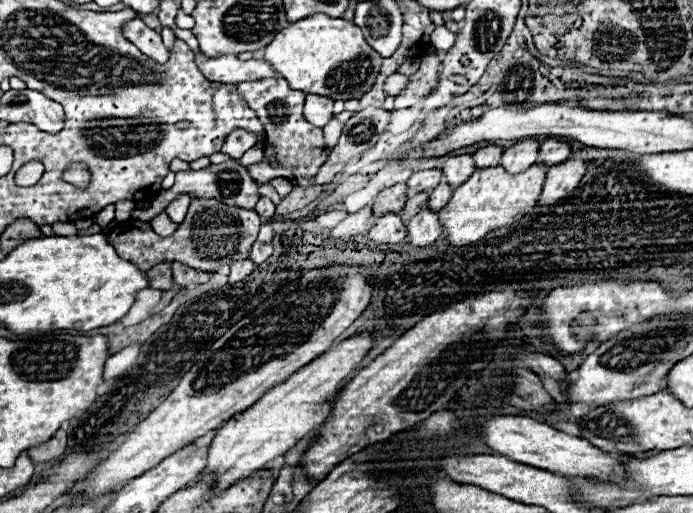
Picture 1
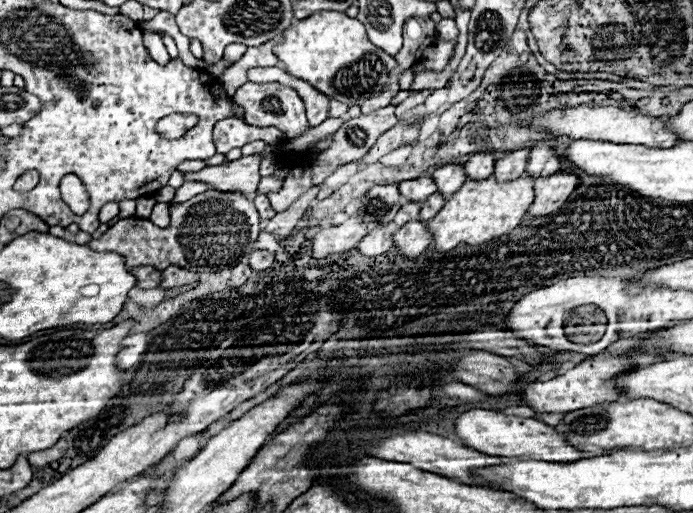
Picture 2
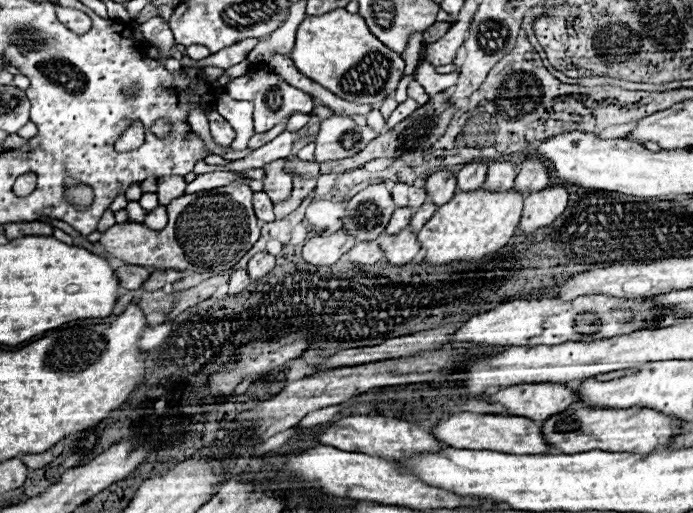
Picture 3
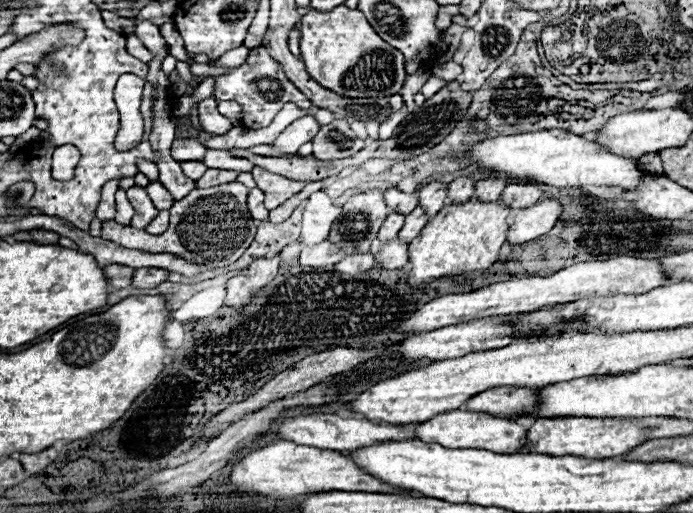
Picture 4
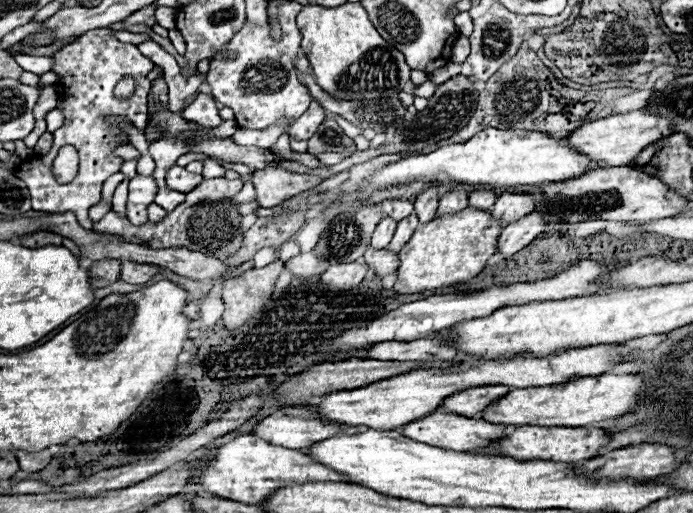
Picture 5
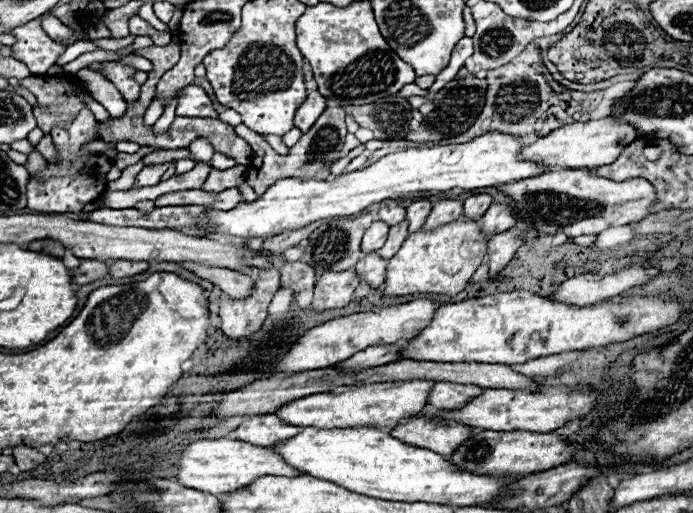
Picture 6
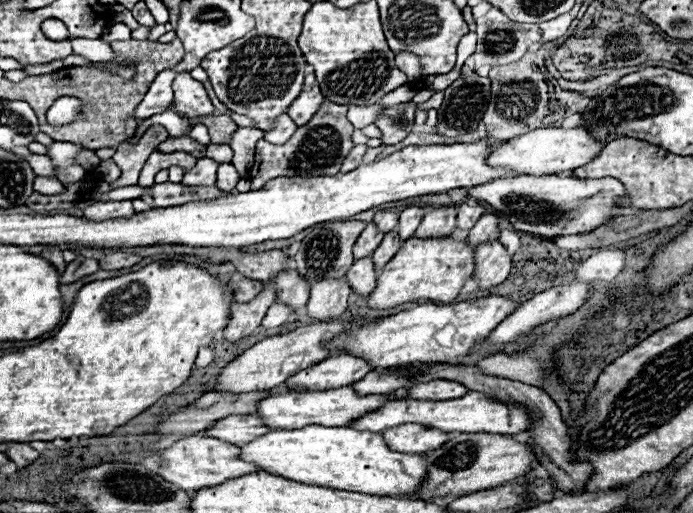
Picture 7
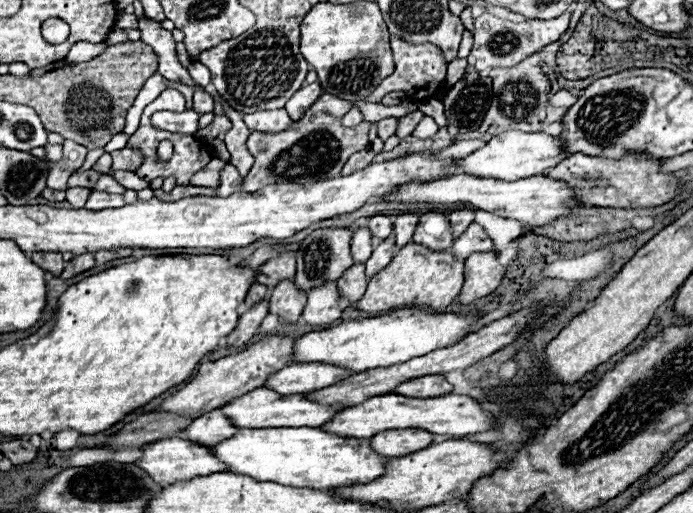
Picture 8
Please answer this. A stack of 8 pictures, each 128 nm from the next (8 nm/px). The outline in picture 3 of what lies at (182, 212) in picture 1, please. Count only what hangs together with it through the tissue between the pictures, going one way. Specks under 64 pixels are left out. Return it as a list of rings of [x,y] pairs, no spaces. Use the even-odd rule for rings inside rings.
[[[210,172],[210,174],[202,174],[202,176],[196,176],[196,180],[192,180],[186,186],[186,194],[196,194],[196,192],[202,192],[202,190],[220,188],[220,186],[230,184],[232,180],[236,180],[236,174],[230,174],[230,172]]]

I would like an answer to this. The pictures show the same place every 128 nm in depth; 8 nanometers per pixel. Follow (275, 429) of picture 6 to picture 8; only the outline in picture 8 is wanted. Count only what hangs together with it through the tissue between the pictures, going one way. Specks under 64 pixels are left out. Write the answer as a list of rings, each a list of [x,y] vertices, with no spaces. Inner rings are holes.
[[[212,410],[212,412],[196,418],[184,430],[188,440],[200,440],[200,444],[208,444],[210,448],[220,444],[222,440],[232,438],[236,432],[240,432],[240,428],[236,428],[232,424],[232,420],[222,414],[222,410]]]

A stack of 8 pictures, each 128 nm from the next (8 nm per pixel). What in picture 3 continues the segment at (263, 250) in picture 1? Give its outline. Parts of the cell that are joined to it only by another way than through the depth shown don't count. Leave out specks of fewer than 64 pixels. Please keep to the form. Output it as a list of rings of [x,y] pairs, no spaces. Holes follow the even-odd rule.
[[[258,252],[258,254],[254,254],[250,258],[246,272],[248,272],[248,276],[252,280],[258,280],[258,278],[266,276],[272,268],[274,268],[274,256],[272,254],[266,254],[266,252]]]

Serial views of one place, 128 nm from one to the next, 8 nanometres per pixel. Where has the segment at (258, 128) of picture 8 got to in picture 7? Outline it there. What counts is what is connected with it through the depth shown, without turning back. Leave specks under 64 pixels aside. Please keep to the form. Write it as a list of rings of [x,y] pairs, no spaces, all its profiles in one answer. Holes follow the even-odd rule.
[[[232,112],[230,116],[226,116],[226,114],[218,114],[218,116],[216,116],[216,114],[212,114],[212,116],[203,116],[190,120],[192,126],[198,124],[198,122],[208,128],[210,138],[212,138],[212,144],[230,144],[232,134],[238,130],[238,126],[240,126],[240,128],[252,126],[250,118],[246,118],[246,116],[242,116],[242,114],[236,114],[236,112]],[[280,116],[278,120],[276,120],[276,128],[274,130],[270,130],[270,132],[266,132],[266,140],[268,142],[272,142],[272,144],[284,144],[284,142],[288,142],[290,140],[290,136],[296,132],[296,124],[290,120],[290,116]]]

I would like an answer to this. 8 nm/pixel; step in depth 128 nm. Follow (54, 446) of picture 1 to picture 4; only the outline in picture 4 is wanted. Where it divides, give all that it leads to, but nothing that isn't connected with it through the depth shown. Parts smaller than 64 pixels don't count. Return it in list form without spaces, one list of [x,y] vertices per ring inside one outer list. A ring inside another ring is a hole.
[[[46,448],[44,452],[38,452],[38,454],[20,454],[20,462],[22,462],[24,470],[32,476],[32,474],[40,472],[42,468],[46,468],[56,456],[58,456],[58,452],[54,448]]]

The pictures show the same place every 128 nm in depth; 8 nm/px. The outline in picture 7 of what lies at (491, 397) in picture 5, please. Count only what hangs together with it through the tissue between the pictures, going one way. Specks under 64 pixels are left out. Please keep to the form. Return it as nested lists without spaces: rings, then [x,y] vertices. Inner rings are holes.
[[[430,380],[430,382],[412,384],[408,388],[408,392],[410,392],[410,398],[414,398],[414,400],[454,400],[454,398],[464,396],[468,392],[468,388],[458,382]]]

